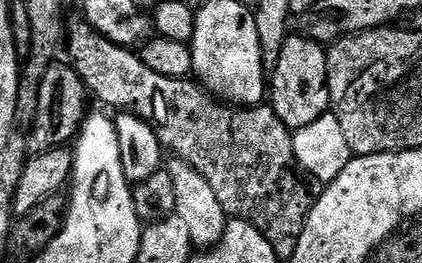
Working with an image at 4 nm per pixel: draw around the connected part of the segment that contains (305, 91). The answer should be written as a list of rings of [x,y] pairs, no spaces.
[[[289,36],[275,69],[270,73],[270,104],[278,119],[282,119],[284,126],[293,131],[310,127],[314,119],[322,119],[322,115],[329,113],[331,103],[325,46],[311,37]]]

